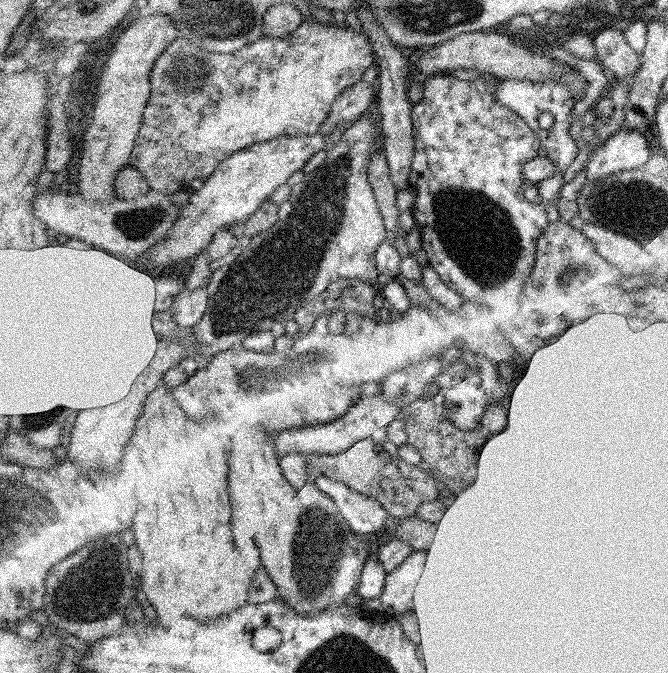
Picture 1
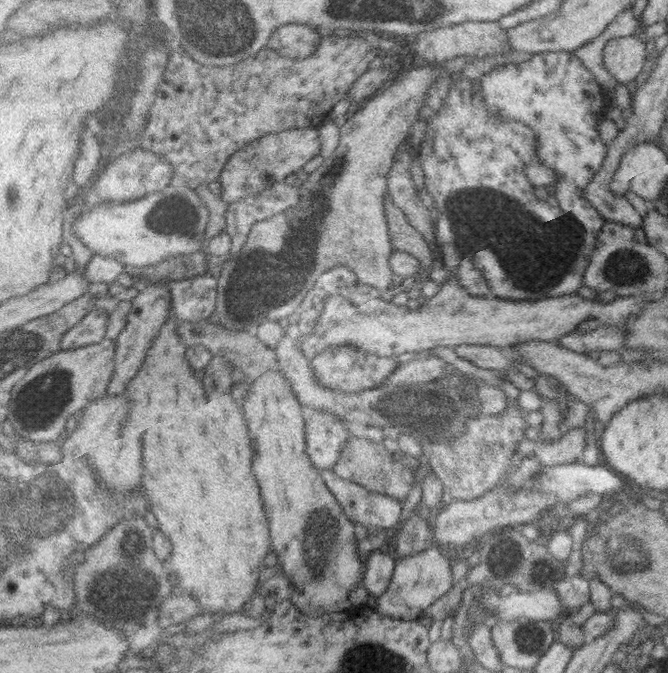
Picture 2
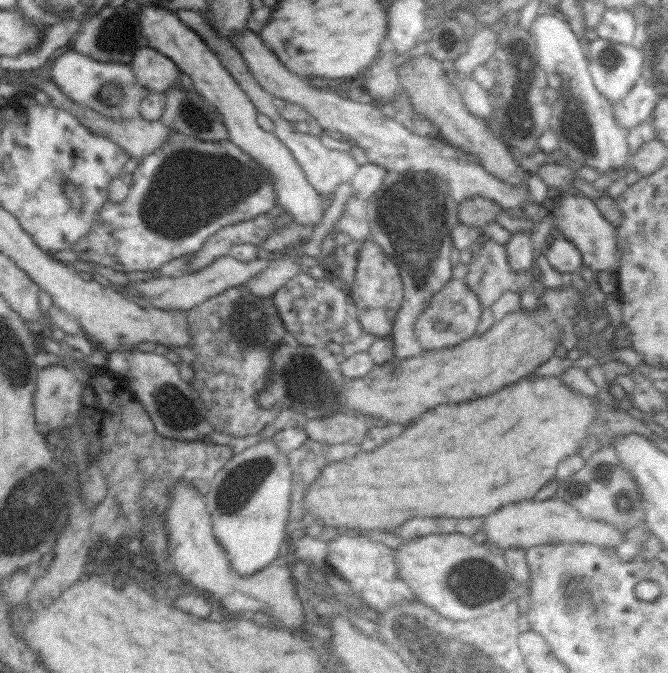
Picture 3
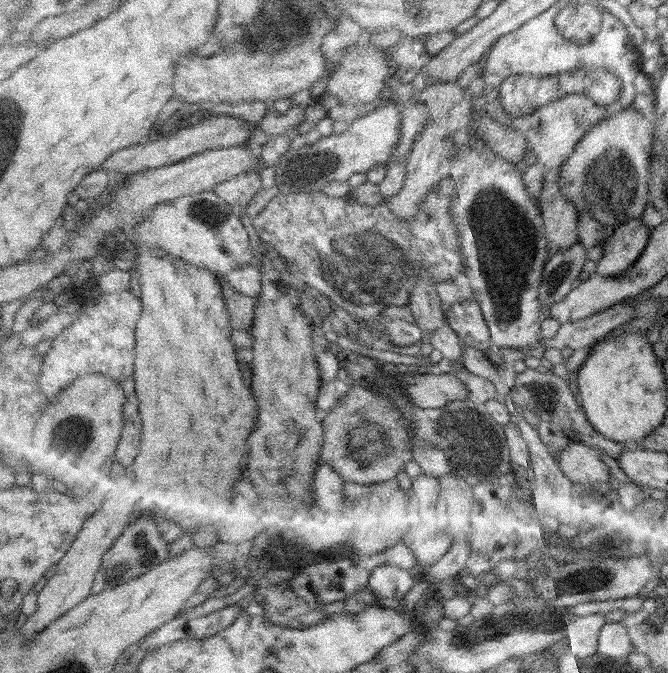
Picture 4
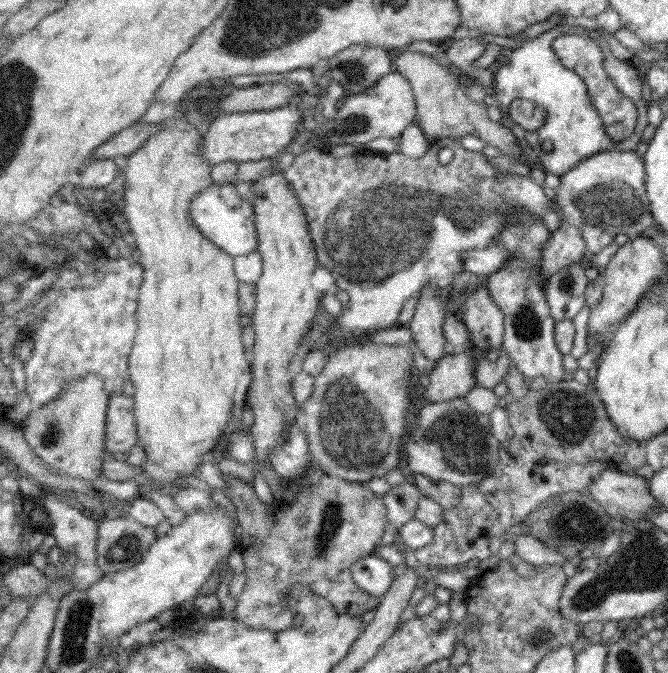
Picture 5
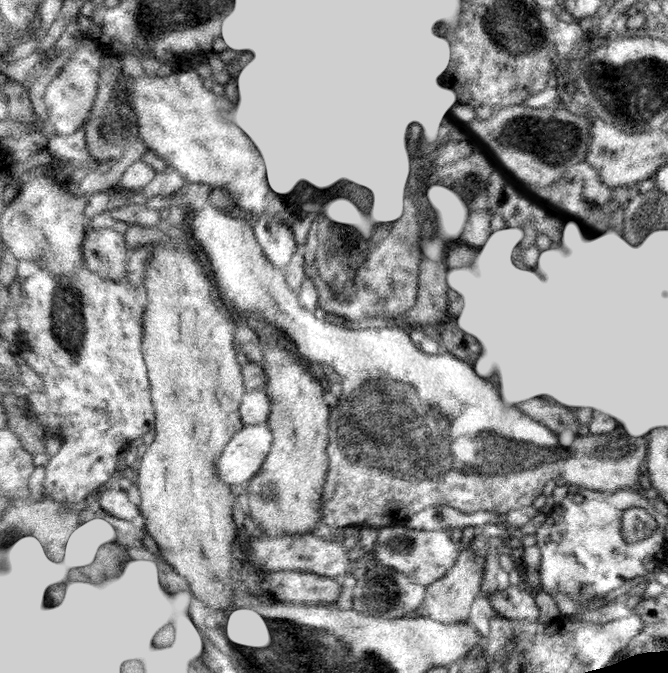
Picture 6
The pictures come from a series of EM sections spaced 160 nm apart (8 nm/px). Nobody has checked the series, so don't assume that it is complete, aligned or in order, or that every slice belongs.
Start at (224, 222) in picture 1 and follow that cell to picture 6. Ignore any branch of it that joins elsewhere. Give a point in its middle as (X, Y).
(430, 556)

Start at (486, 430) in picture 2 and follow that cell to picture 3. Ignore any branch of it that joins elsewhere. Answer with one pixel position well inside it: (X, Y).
(389, 144)

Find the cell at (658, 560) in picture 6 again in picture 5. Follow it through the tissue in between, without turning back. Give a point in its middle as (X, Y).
(534, 72)

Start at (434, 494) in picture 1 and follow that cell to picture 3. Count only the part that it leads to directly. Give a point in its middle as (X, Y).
(489, 273)

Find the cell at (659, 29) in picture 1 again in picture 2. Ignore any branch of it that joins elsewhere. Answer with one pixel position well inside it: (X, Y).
(649, 104)

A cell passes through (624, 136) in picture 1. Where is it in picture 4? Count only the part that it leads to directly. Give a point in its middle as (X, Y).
(611, 170)

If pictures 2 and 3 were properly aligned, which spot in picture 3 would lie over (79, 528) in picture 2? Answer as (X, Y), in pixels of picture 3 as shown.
(585, 543)

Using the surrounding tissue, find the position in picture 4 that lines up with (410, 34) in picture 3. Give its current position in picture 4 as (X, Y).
(609, 468)

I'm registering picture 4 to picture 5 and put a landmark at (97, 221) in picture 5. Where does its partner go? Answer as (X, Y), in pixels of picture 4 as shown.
(89, 239)

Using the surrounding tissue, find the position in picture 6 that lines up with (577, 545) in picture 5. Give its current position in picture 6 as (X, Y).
(555, 117)

